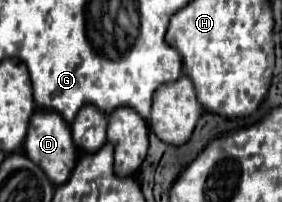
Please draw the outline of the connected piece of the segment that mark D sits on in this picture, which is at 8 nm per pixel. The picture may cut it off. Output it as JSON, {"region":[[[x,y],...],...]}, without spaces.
{"region":[[[36,110],[36,114],[32,116],[32,122],[28,126],[28,136],[24,142],[24,152],[28,158],[32,158],[32,162],[36,162],[48,174],[50,182],[56,186],[68,182],[78,160],[70,126],[60,118],[60,114],[48,110]]]}

